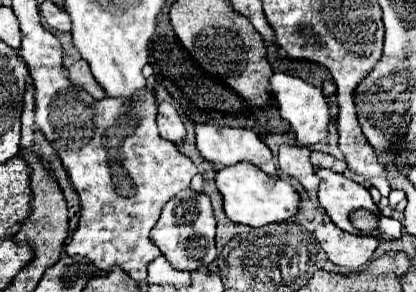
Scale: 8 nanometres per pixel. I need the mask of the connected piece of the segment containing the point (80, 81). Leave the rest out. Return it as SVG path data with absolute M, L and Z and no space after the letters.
M85 60L75 62L75 64L67 70L67 78L69 78L75 86L81 86L83 90L87 90L95 100L105 98L105 90L97 84L97 80L93 78L93 74L91 74L91 70L89 70L89 64L87 64Z

